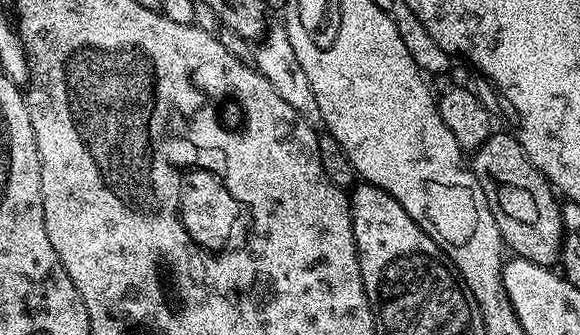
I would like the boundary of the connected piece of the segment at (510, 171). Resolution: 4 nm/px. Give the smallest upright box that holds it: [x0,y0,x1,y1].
[470,133,562,268]

